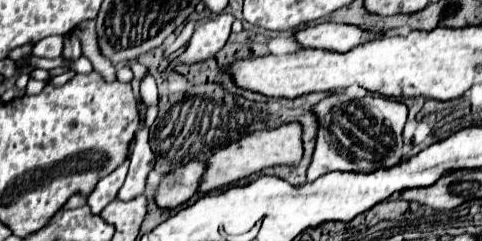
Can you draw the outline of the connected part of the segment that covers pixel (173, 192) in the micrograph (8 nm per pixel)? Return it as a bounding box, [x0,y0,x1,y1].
[155,161,207,209]

